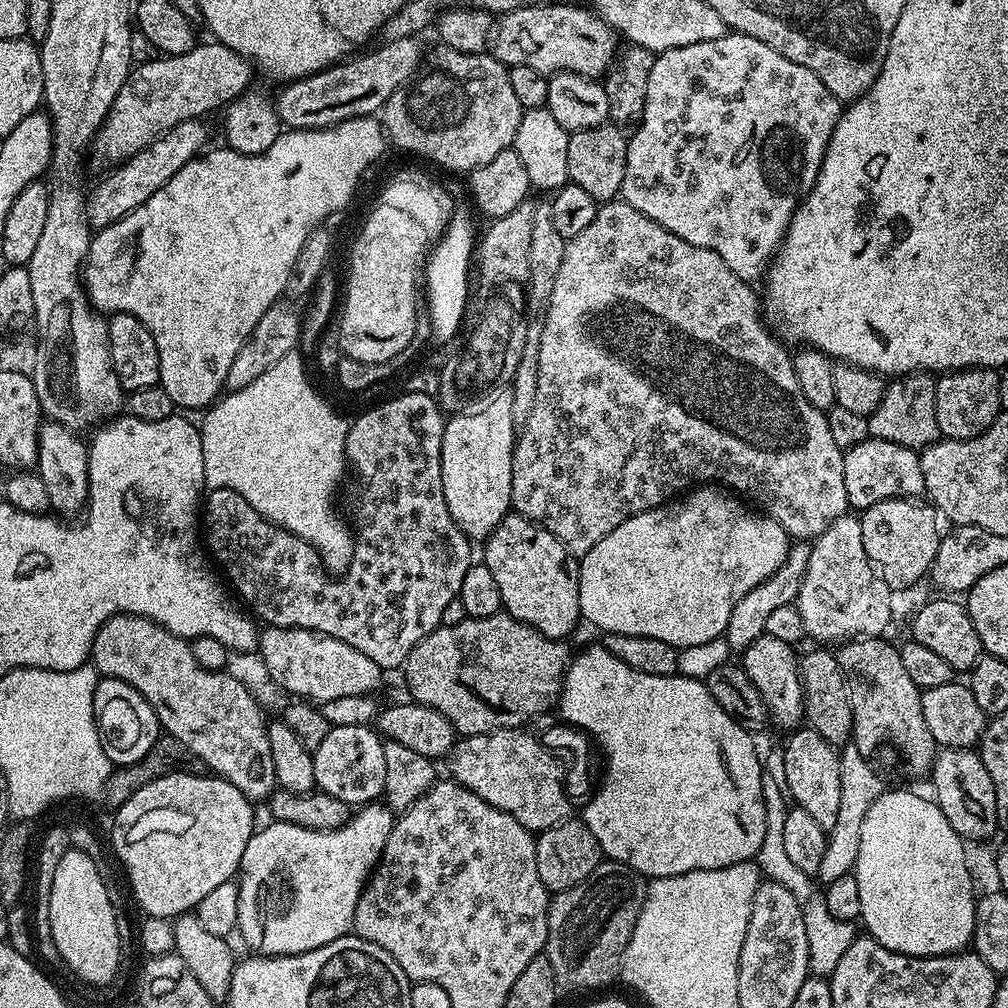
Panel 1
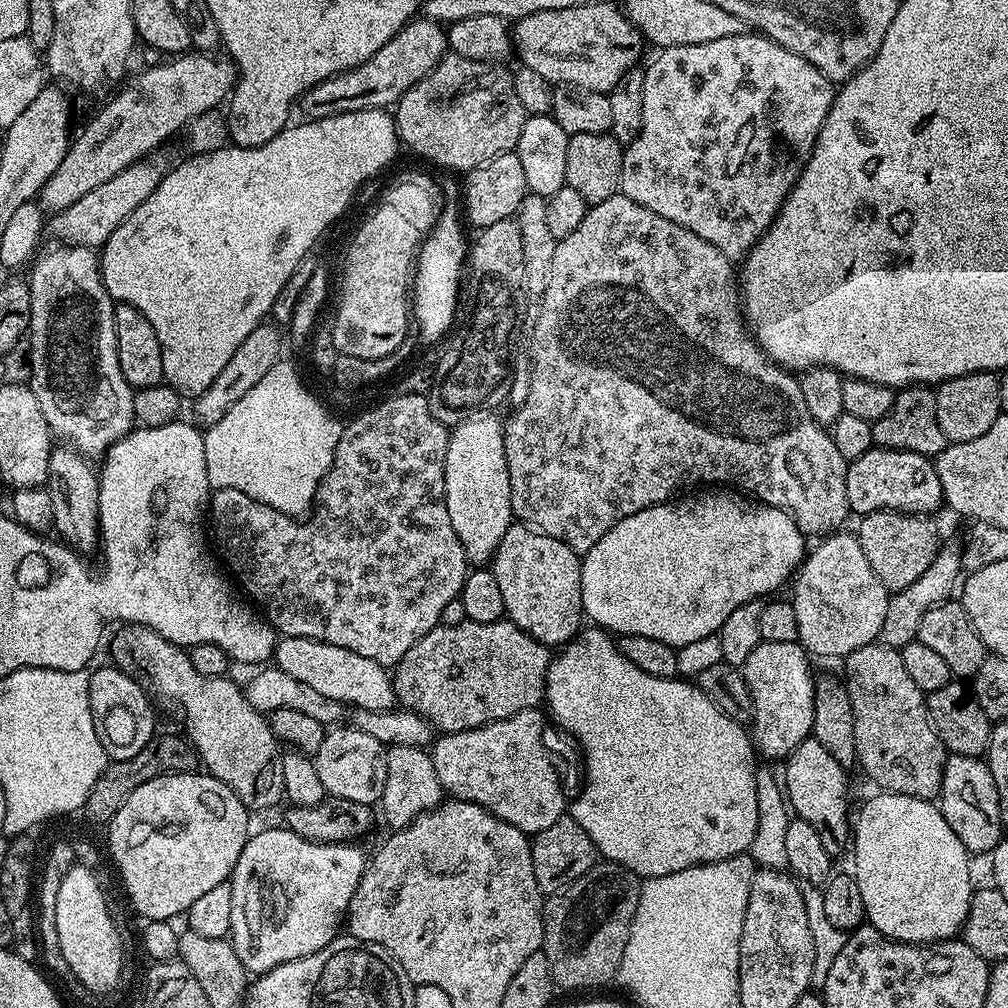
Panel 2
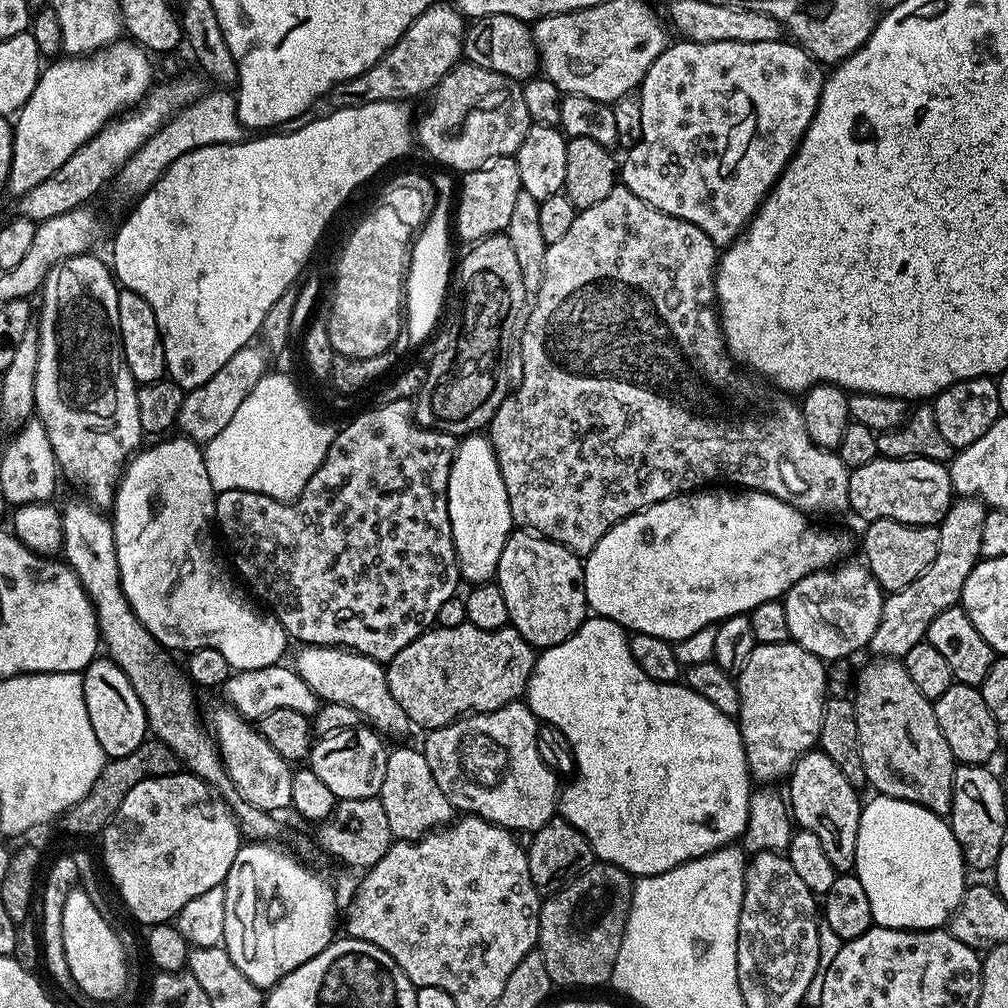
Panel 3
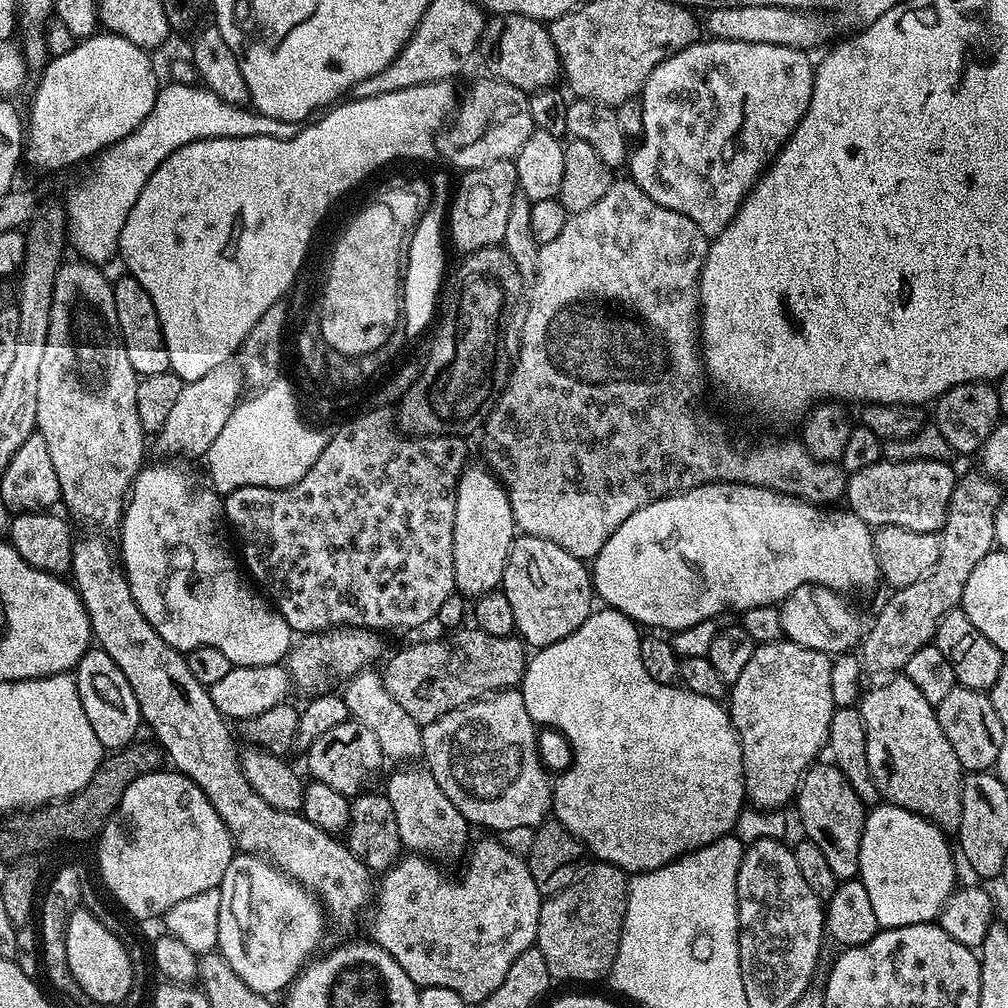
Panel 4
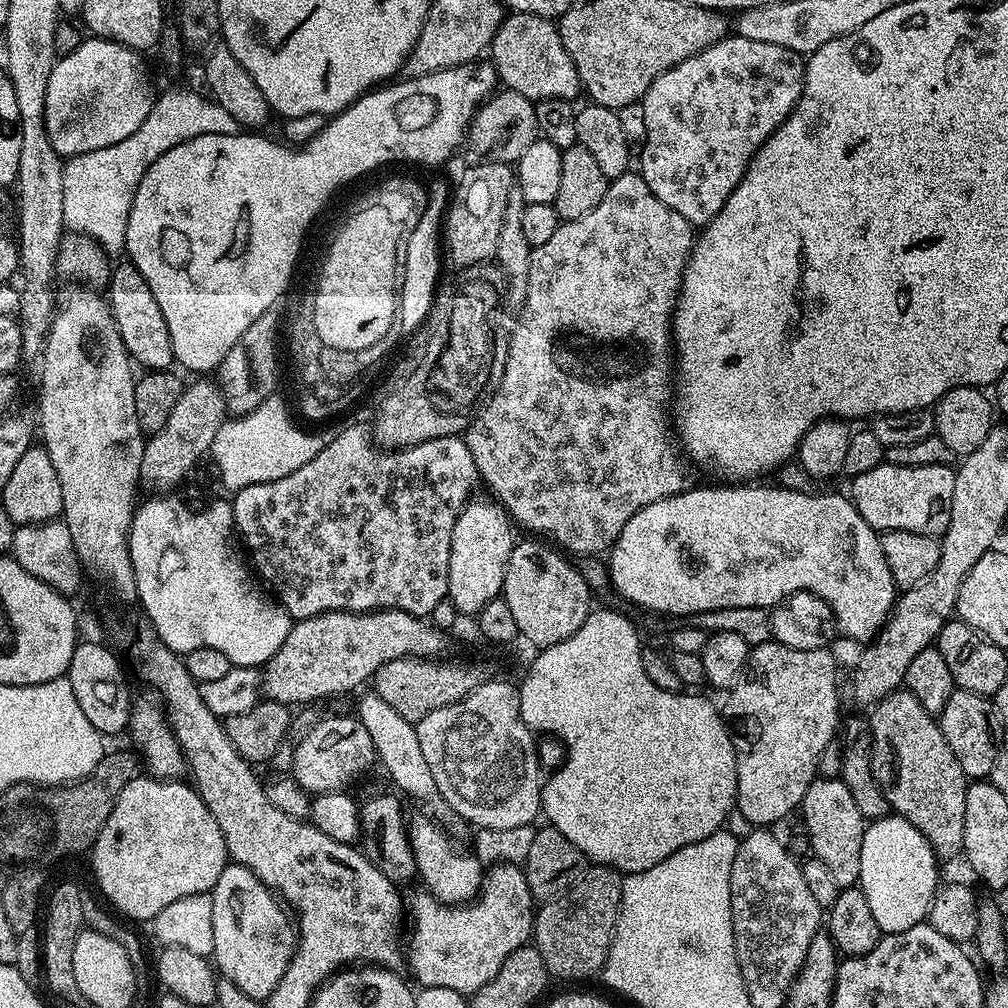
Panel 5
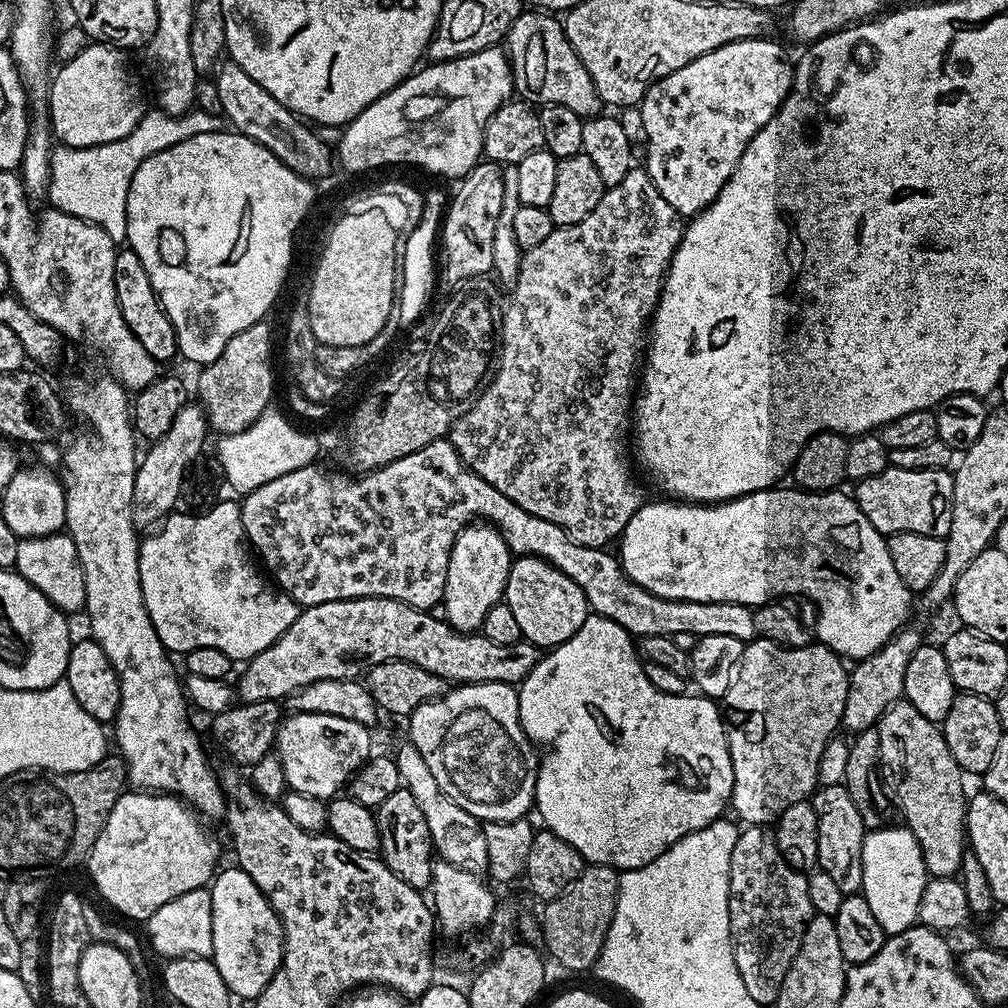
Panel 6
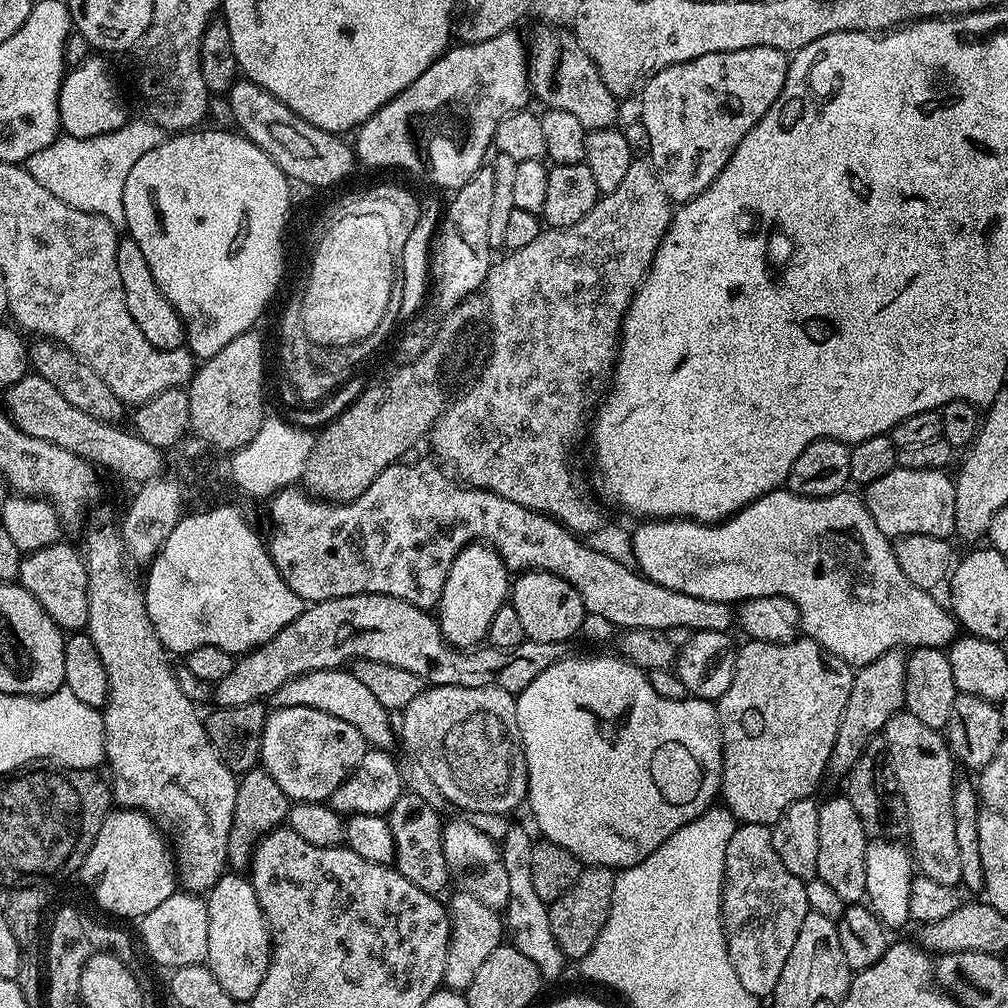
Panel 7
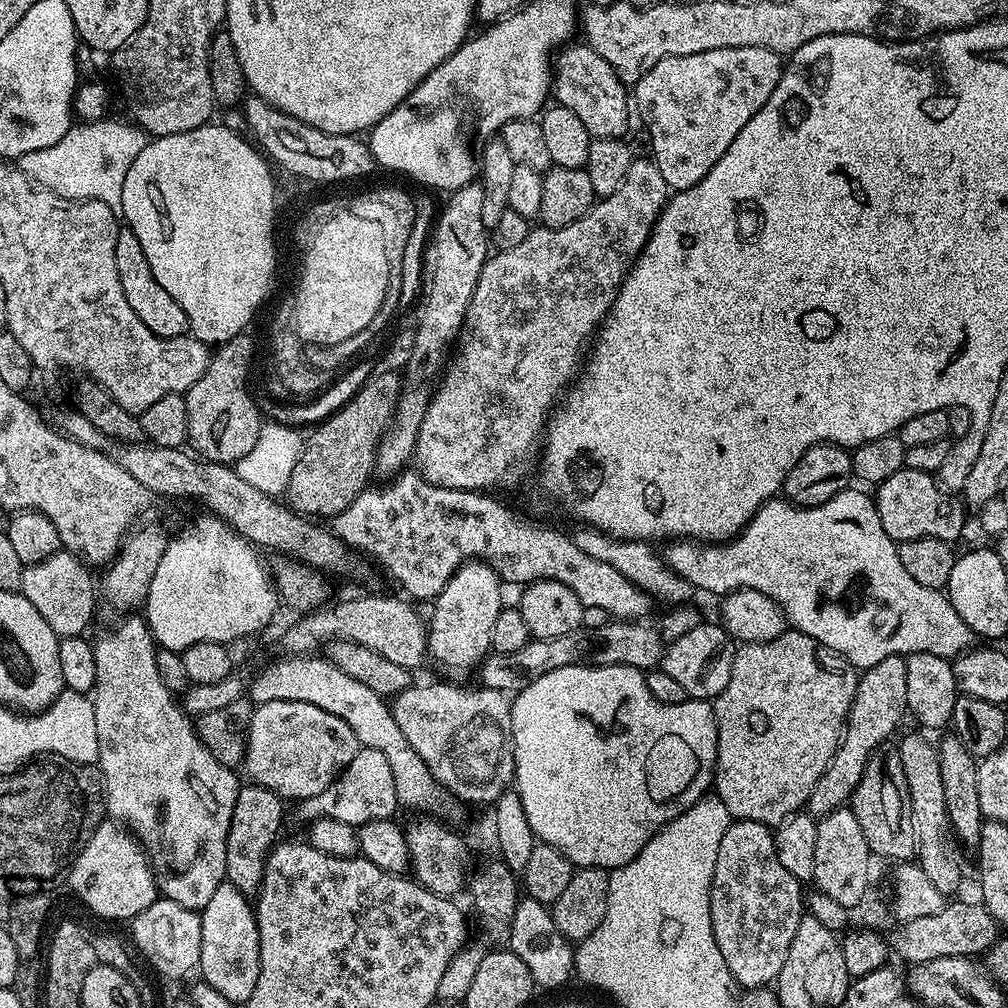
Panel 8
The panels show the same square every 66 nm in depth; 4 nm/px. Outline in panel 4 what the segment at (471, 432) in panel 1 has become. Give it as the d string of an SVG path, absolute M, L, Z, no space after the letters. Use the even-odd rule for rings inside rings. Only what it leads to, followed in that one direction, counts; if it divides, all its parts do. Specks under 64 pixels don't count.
M465 467L456 484L456 509L452 523L452 583L465 598L495 592L504 583L506 558L518 535L510 498L487 467Z

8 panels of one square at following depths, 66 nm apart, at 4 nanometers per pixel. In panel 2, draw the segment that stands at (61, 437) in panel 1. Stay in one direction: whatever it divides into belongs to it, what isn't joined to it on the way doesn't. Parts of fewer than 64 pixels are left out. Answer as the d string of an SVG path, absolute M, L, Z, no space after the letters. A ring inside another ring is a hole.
M71 446L53 447L43 487L50 494L50 511L54 514L52 528L68 547L81 554L89 554L101 547L100 511L98 510L98 490L100 482L97 469L92 469L93 461L83 456Z

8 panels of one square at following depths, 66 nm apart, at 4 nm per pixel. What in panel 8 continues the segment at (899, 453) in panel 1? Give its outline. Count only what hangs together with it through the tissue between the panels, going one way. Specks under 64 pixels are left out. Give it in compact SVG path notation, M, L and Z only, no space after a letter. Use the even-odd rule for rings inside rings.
M903 467L898 474L886 478L886 482L878 485L874 492L874 499L878 518L882 518L882 530L886 530L886 534L894 541L938 538L939 540L956 542L956 539L964 532L965 505L953 493L943 492L933 473Z

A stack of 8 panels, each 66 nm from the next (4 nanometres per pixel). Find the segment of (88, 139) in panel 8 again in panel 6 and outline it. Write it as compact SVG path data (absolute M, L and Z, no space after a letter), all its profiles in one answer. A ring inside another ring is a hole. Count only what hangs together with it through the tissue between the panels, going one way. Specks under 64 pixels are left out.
M148 110L138 122L138 126L134 126L134 130L126 134L126 138L118 138L118 142L106 142L85 148L53 147L47 203L52 203L49 205L55 211L65 212L74 218L82 218L98 225L102 230L106 230L106 234L110 234L117 246L123 245L128 238L126 198L130 182L134 178L134 170L138 170L138 166L142 166L142 162L146 162L150 154L158 154L158 150L178 146L178 142L186 142L186 138L194 138L194 134L219 132L221 128L221 117L199 110L184 112L180 116Z

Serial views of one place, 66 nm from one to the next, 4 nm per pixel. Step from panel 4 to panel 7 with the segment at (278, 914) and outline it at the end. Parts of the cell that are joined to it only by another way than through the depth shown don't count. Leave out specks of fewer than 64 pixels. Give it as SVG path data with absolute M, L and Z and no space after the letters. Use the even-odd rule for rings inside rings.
M225 874L221 876L212 891L207 893L208 917L210 918L210 942L208 943L208 969L218 978L222 990L230 994L237 1002L251 1000L254 990L262 986L262 978L266 978L268 963L272 957L272 936L268 932L268 923L258 906L258 898L252 889L251 879L240 874Z

